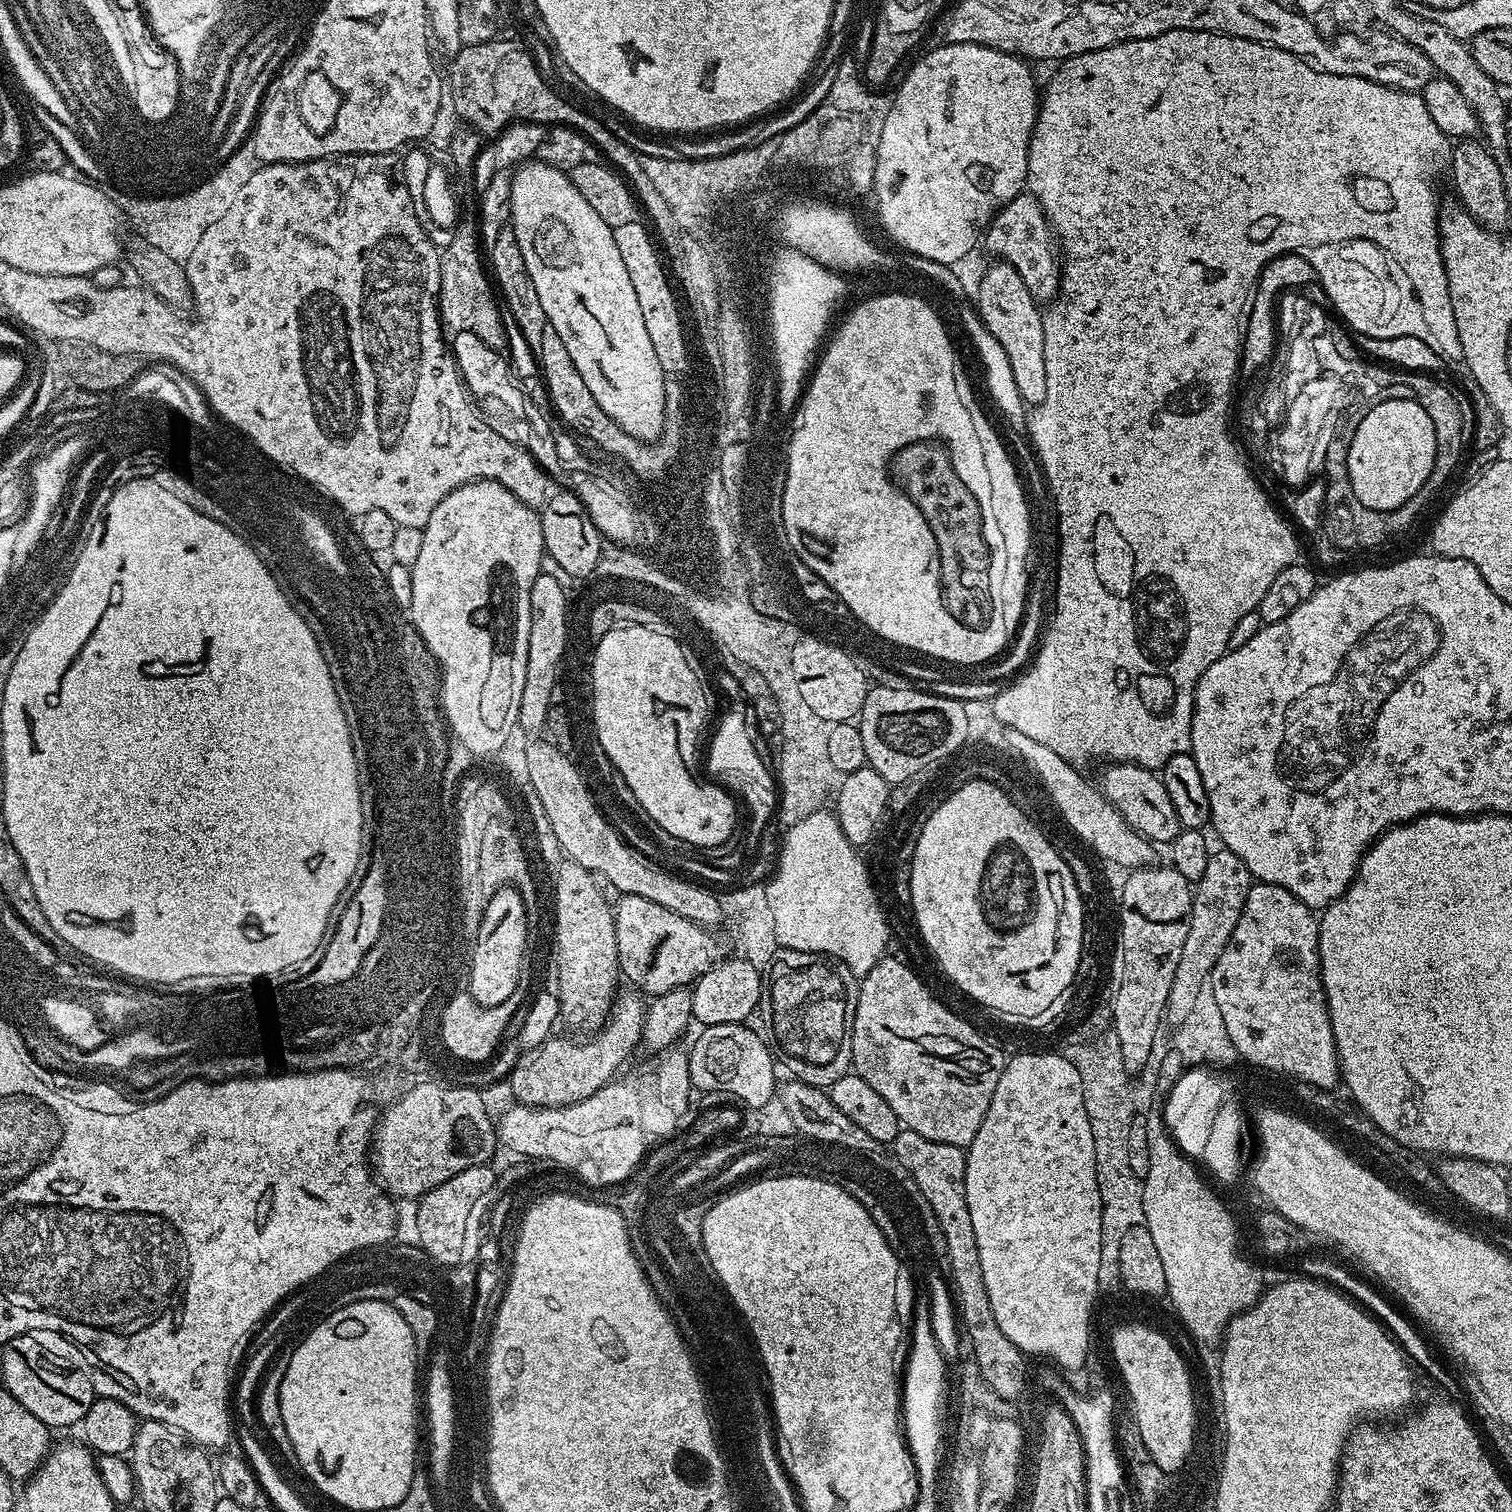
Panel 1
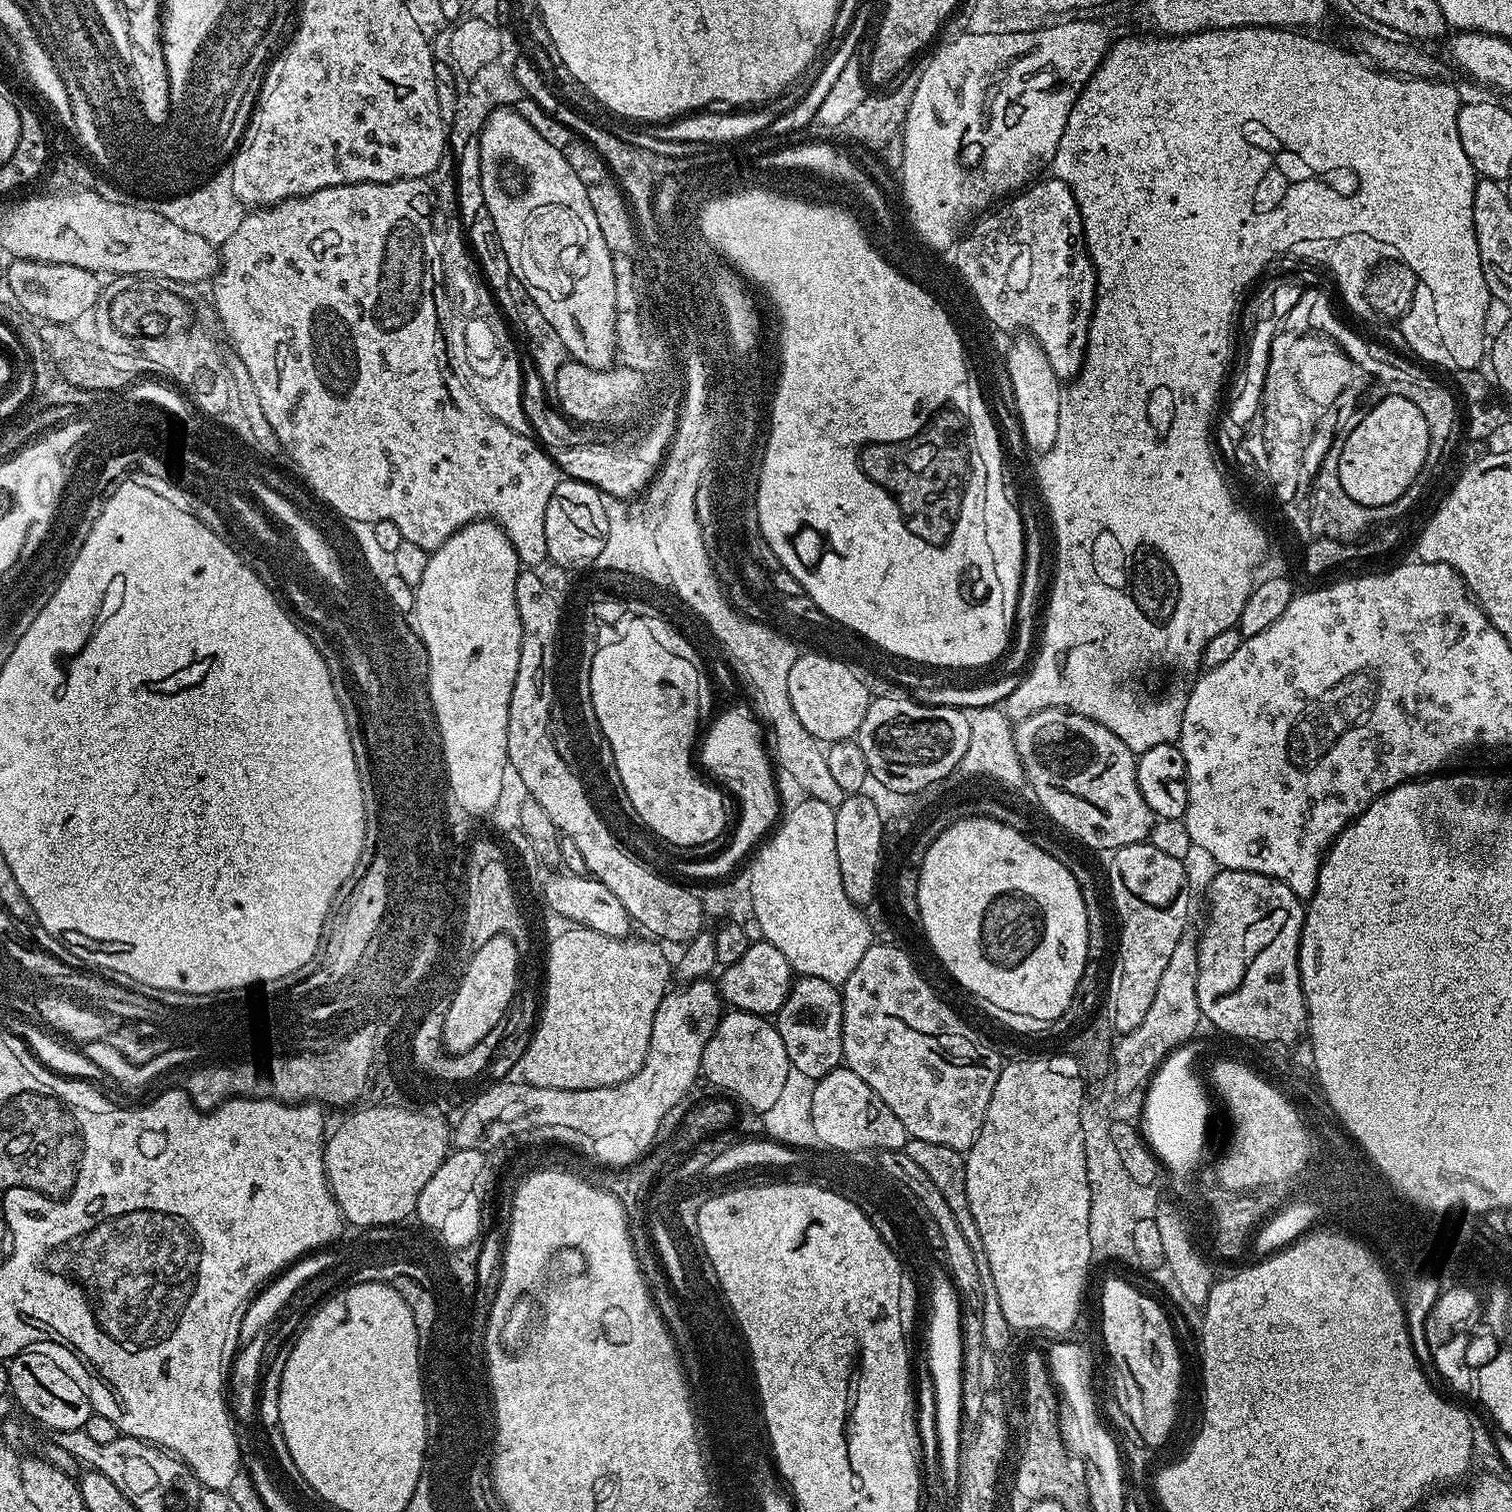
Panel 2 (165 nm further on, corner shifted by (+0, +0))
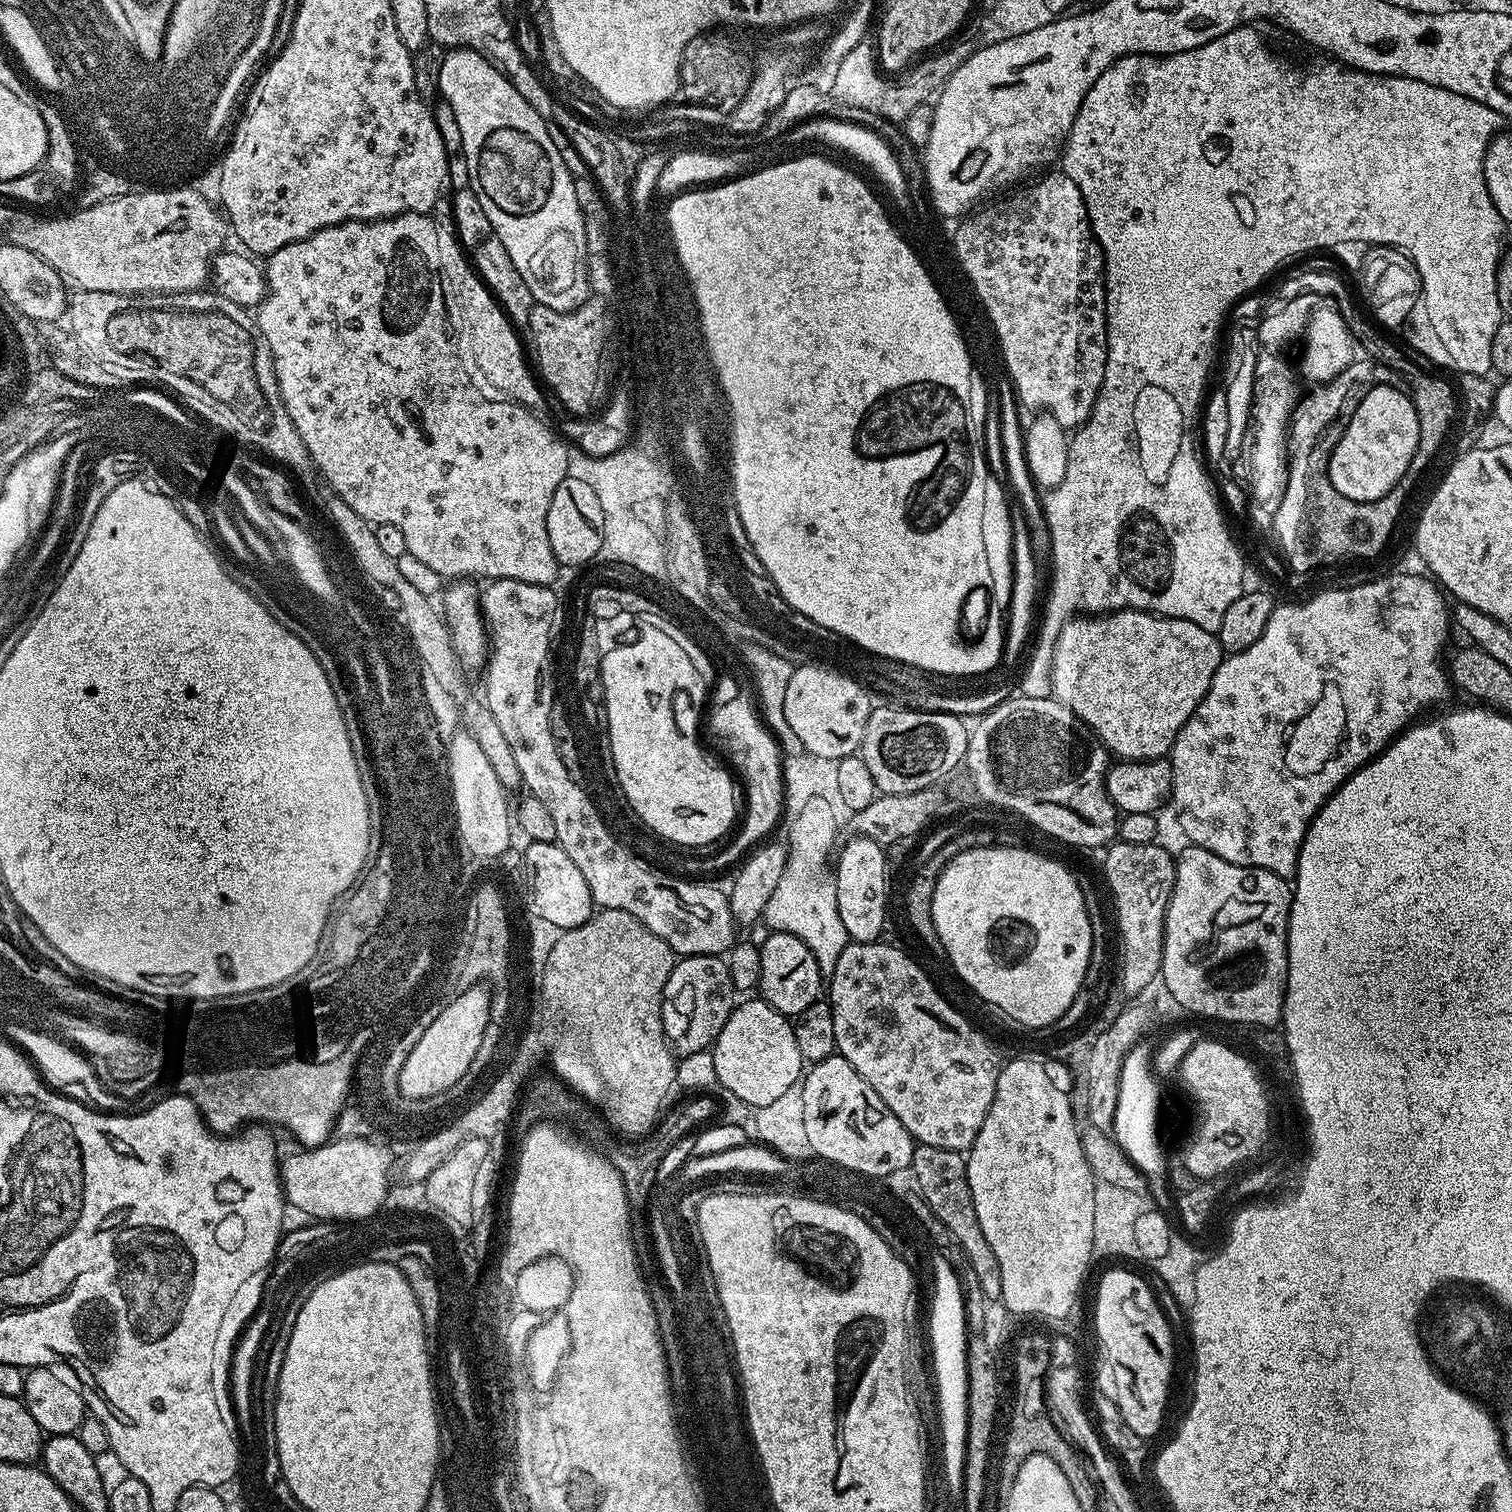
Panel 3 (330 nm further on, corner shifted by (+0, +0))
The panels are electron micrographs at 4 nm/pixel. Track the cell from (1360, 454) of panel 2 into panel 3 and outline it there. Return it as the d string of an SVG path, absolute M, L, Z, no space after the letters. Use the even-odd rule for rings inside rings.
M1374 385L1351 409L1344 433L1332 446L1328 480L1348 498L1370 502L1382 498L1406 474L1418 446L1418 414L1407 391Z

